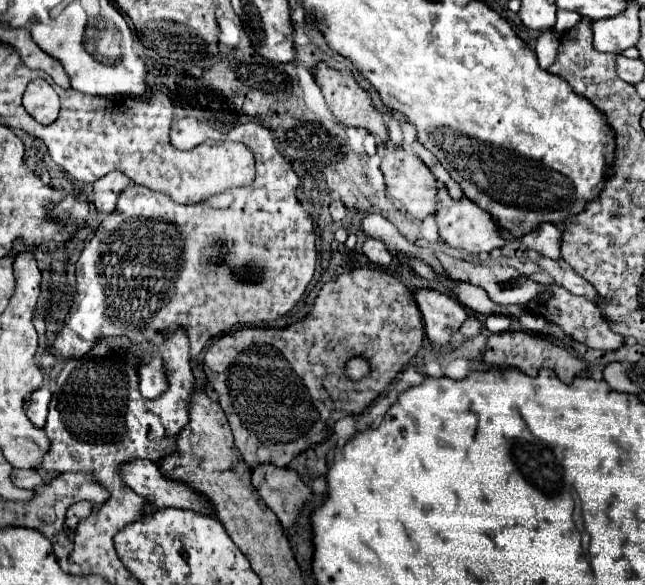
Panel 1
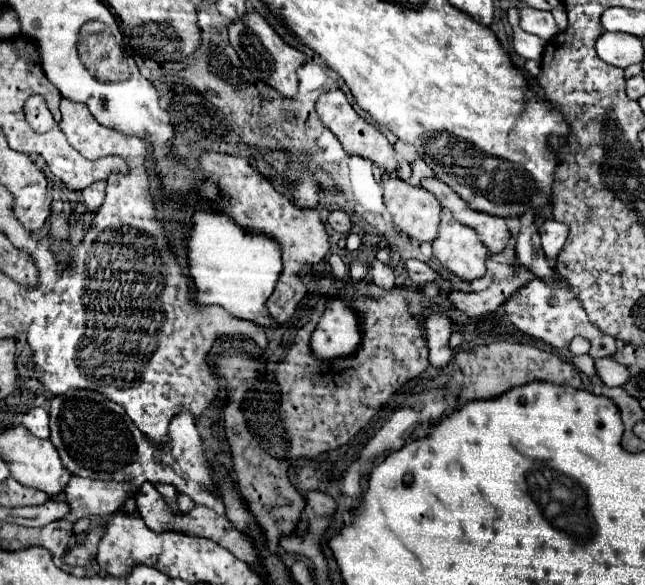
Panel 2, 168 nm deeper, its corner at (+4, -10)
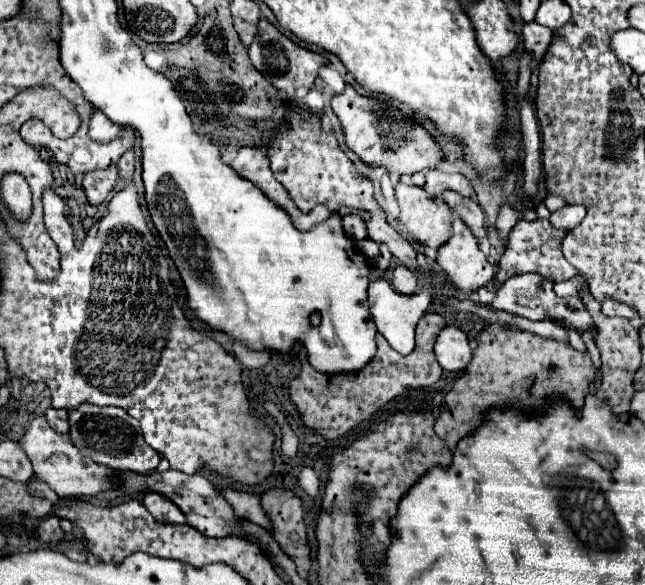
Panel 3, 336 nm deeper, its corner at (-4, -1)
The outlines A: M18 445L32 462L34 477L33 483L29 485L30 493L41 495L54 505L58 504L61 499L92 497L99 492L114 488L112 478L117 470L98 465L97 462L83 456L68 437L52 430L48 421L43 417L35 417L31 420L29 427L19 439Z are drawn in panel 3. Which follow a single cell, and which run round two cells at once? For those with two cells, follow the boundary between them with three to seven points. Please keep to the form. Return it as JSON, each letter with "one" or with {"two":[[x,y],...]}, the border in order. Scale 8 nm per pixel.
{"A":{"two":[[34,477],[43,481],[60,499]]}}

